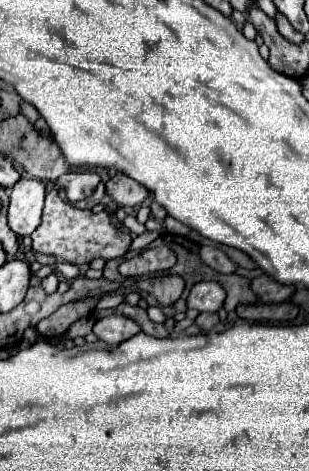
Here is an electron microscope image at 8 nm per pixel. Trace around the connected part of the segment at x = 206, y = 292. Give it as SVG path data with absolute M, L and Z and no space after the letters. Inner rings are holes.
M200 281L190 289L188 309L196 311L220 311L226 299L226 291L218 281Z

